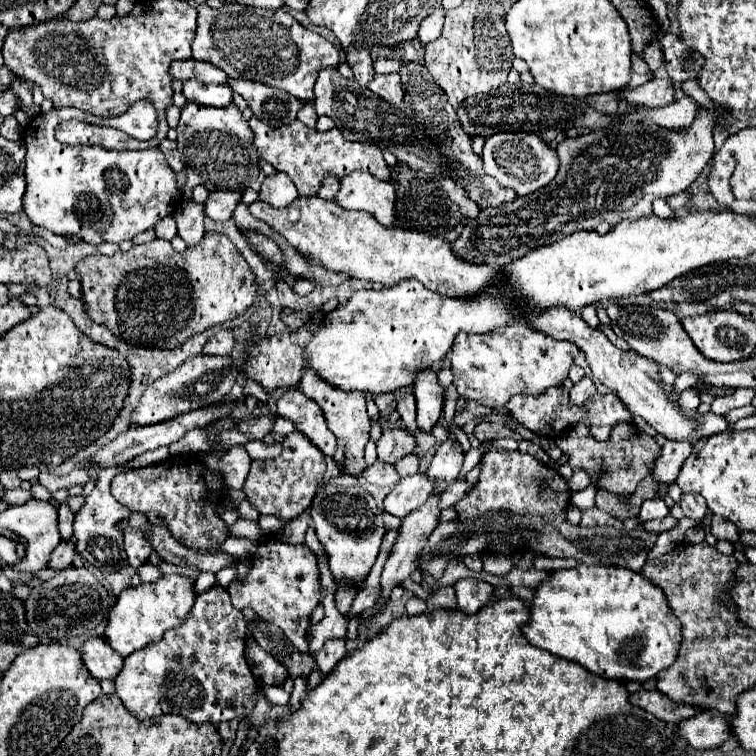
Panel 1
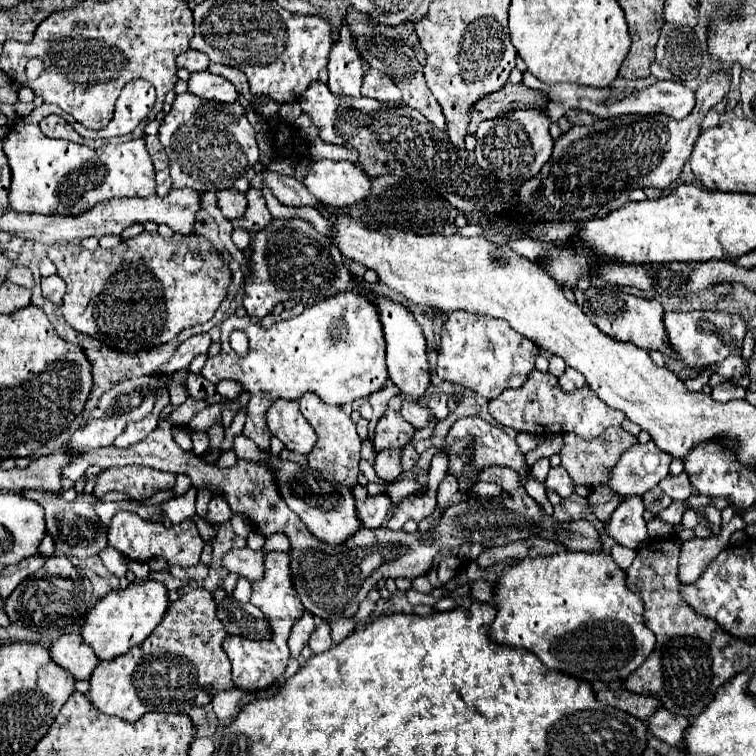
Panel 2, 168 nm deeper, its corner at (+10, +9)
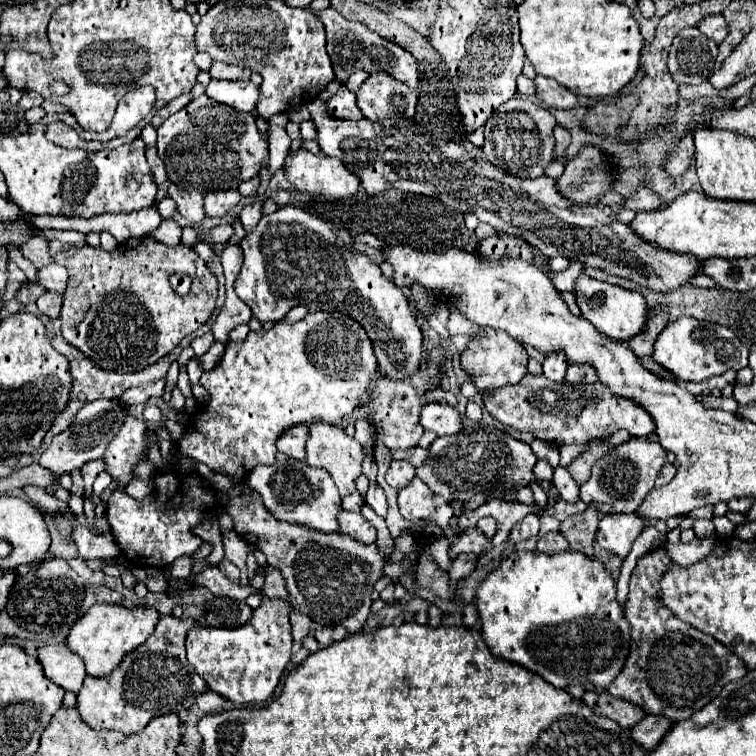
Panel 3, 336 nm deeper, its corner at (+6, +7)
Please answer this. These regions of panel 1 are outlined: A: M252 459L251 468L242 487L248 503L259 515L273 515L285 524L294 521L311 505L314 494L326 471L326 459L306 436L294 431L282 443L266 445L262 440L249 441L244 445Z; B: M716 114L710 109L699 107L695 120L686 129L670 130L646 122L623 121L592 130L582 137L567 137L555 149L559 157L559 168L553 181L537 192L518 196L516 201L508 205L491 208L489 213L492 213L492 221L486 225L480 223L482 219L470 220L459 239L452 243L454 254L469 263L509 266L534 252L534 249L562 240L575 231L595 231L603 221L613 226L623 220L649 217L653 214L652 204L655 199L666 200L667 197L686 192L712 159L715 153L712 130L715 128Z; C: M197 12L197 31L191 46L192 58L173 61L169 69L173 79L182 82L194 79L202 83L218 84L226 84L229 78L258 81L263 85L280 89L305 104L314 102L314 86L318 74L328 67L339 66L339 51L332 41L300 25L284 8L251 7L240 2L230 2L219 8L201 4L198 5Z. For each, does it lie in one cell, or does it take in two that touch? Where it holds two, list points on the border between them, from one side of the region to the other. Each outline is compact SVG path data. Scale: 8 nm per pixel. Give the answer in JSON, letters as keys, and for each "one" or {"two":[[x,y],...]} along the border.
{"A":{"two":[[281,443],[281,451],[276,456],[272,458],[256,458],[252,461]]},"B":"one","C":{"two":[[192,58],[205,60],[217,66],[228,78]]}}

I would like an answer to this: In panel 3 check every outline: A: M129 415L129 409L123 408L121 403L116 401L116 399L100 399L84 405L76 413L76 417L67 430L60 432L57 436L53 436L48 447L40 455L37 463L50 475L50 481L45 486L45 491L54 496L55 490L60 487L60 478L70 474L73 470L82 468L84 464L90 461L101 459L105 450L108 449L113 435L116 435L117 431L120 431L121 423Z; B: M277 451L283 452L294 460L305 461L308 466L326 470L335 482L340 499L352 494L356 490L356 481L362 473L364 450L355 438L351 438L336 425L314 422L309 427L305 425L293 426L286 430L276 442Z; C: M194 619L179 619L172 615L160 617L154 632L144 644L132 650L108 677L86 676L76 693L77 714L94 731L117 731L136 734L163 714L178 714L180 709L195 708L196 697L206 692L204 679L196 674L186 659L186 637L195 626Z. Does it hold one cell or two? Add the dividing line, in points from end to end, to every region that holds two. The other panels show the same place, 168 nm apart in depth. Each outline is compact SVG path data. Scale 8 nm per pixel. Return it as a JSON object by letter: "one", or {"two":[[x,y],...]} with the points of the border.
{"A":"one","B":{"two":[[309,427],[304,447],[305,460]]},"C":"one"}

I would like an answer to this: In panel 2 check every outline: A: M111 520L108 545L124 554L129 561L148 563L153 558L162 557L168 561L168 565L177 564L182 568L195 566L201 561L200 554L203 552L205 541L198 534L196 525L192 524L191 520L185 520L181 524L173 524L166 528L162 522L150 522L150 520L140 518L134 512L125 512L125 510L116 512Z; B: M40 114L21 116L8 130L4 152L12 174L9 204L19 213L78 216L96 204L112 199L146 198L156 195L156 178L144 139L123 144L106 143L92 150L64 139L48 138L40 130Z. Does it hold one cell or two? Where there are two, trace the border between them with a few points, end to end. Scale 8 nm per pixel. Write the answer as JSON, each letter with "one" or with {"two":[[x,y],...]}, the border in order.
{"A":"one","B":"one"}

